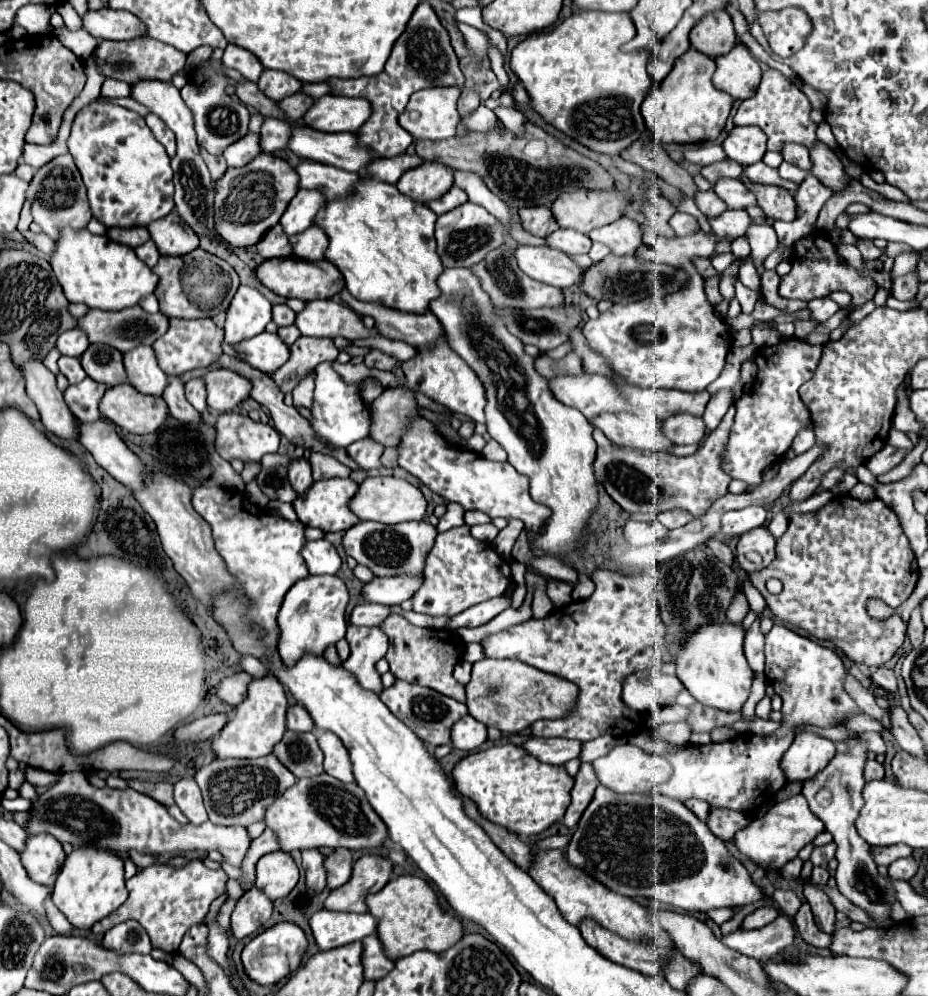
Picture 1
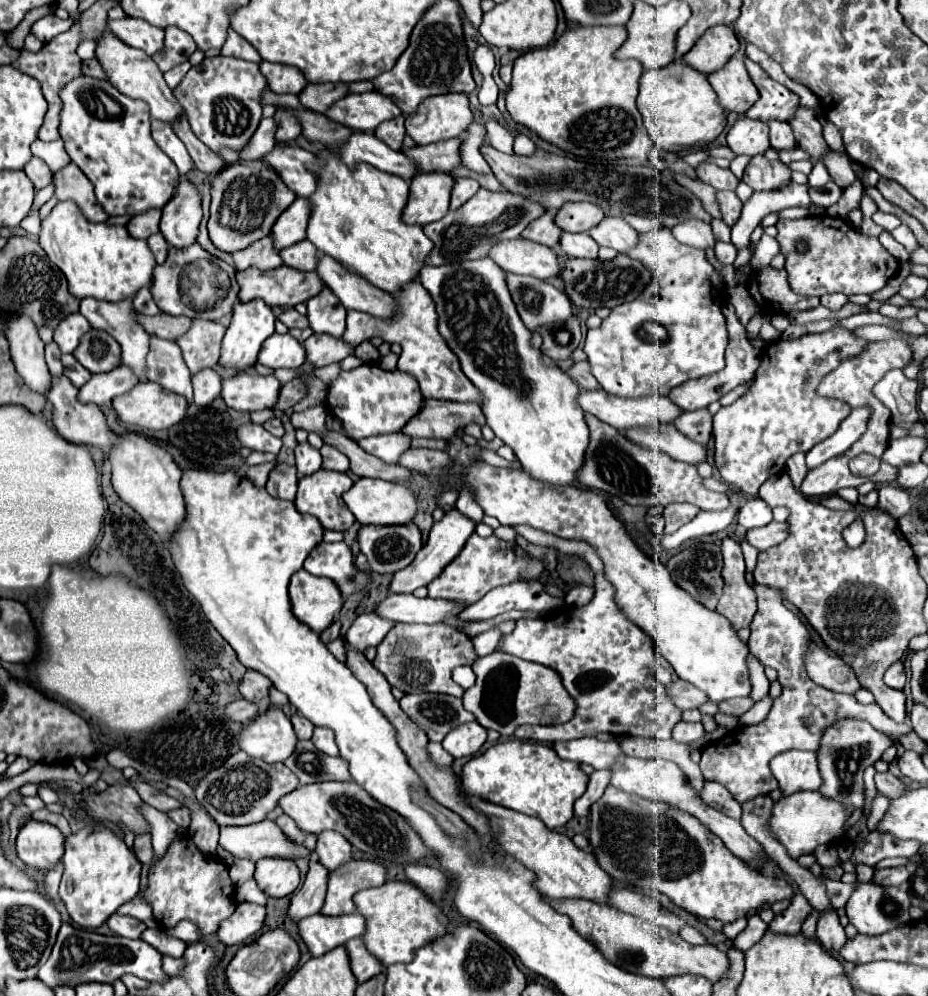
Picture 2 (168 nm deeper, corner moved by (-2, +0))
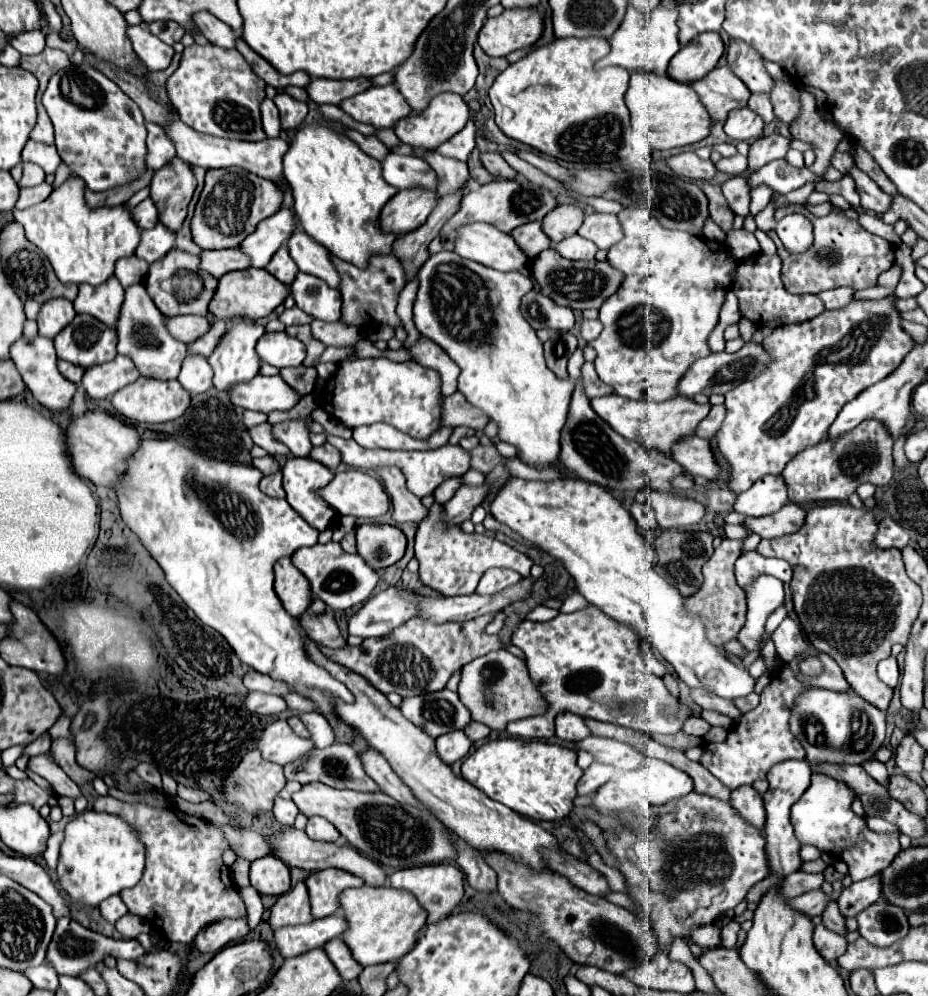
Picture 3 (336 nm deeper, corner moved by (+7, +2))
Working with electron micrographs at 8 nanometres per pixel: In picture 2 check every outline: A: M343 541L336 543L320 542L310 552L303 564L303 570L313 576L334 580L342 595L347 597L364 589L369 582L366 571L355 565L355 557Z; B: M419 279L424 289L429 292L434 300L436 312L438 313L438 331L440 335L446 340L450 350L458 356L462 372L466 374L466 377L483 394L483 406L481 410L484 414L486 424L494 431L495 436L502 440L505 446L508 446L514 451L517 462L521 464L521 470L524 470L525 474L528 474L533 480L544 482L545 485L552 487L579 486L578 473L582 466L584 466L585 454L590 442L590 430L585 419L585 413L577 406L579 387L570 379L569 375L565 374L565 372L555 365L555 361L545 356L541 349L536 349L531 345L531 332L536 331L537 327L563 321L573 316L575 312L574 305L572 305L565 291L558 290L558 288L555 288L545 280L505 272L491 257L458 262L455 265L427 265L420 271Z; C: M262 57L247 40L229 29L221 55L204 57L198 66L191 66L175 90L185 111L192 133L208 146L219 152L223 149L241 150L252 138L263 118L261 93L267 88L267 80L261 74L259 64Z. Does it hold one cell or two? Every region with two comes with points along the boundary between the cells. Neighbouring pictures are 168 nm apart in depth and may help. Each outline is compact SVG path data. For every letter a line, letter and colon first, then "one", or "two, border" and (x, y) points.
A: one
B: two, border (505, 272), (504, 280), (512, 303), (521, 321), (531, 331)
C: two, border (221, 55), (246, 59), (258, 65)

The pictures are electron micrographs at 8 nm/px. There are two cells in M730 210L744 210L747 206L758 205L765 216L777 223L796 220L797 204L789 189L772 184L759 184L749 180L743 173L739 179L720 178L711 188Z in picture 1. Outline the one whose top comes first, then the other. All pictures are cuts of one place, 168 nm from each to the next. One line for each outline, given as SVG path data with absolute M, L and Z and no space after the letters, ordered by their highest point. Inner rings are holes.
M745 173L739 177L739 180L756 196L757 205L764 211L766 217L775 219L777 223L793 221L798 217L797 204L789 189L756 183L749 180Z
M720 178L711 188L730 210L744 210L747 206L757 205L756 196L747 190L742 181L735 178Z

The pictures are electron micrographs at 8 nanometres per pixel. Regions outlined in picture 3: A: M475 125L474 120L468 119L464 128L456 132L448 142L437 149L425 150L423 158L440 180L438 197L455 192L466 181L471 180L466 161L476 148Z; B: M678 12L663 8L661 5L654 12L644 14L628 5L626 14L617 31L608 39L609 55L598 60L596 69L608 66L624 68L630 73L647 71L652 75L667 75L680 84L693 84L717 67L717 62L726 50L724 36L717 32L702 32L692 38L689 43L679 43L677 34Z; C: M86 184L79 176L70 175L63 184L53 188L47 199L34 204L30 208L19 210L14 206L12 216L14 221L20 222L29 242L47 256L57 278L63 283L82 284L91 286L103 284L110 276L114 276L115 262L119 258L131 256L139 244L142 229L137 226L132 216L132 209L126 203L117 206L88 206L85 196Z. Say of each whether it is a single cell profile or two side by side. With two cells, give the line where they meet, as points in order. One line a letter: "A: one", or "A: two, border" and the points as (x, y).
A: two, border (435, 151), (450, 156), (465, 161)
B: two, border (682, 45), (670, 60), (666, 68), (666, 74)
C: one

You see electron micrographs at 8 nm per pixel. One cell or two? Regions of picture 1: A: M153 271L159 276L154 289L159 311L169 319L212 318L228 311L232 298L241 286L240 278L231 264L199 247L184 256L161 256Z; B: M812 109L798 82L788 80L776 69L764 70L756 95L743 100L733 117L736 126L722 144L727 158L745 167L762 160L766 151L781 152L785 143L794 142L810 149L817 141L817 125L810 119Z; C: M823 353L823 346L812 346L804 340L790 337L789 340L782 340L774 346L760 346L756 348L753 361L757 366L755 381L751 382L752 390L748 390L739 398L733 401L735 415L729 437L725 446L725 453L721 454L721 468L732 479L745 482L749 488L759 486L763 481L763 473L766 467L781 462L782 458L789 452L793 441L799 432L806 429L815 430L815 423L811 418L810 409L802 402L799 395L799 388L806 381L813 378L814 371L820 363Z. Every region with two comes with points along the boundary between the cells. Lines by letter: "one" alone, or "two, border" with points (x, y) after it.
A: one
B: two, border (736, 126), (756, 125), (765, 134), (767, 150)
C: one

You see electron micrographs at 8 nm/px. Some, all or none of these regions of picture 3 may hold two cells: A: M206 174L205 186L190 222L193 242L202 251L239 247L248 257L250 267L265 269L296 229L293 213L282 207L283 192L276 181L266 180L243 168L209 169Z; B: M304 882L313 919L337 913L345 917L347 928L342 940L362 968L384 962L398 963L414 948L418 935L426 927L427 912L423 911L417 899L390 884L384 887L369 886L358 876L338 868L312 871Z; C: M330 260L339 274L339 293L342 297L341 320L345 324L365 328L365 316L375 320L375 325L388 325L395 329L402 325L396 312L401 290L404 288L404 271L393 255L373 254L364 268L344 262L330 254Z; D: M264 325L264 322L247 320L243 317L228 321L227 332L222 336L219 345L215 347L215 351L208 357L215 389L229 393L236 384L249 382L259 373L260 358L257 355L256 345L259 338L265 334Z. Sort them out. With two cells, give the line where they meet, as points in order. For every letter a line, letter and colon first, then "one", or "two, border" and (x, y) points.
A: two, border (282, 207), (263, 219), (239, 246)
B: two, border (364, 885), (347, 887), (337, 897), (341, 912)
C: one
D: one

